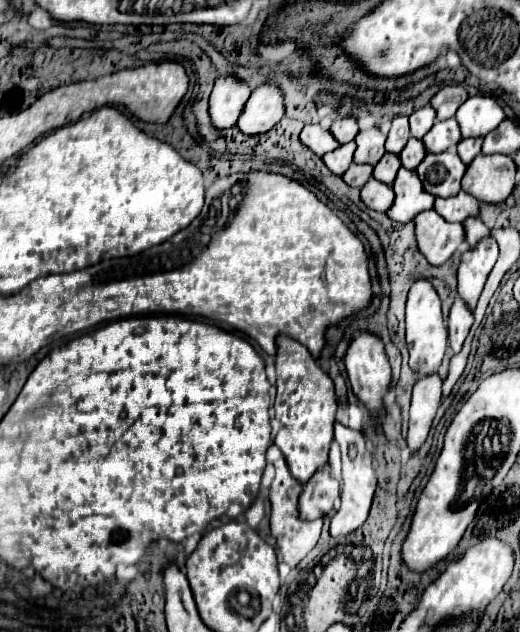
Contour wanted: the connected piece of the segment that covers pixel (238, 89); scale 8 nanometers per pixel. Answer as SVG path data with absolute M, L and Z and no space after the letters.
M227 72L217 76L215 88L209 98L209 112L215 128L223 130L235 126L249 94L251 94L249 84L237 78L235 74Z

